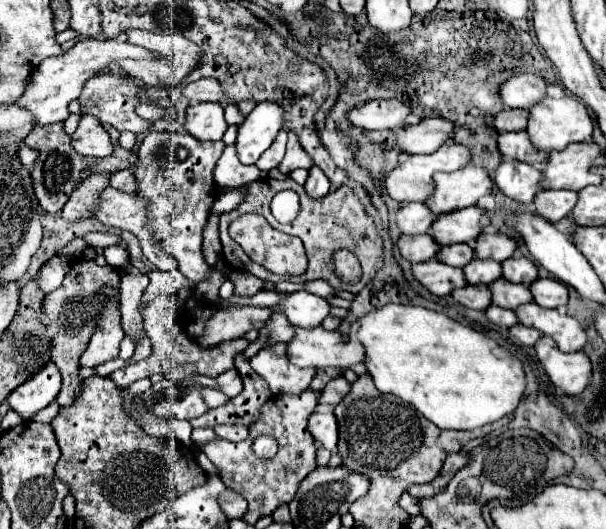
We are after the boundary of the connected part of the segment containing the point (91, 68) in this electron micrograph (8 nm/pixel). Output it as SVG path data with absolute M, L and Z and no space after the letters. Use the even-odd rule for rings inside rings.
M82 39L66 53L62 53L58 57L44 59L32 71L26 91L16 101L16 105L34 115L34 127L44 127L44 125L52 125L58 121L66 121L68 119L68 103L80 97L84 81L94 77L96 73L104 71L106 67L112 67L114 61L122 59L122 57L152 59L154 55L150 51L144 51L142 47L126 43L124 39Z

